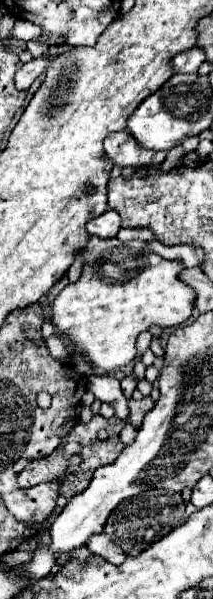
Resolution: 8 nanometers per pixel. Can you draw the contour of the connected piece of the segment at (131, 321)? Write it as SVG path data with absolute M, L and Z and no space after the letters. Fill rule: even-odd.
M89 236L81 256L85 264L79 280L69 282L51 304L55 336L65 344L69 356L81 354L93 366L111 372L133 362L139 332L153 324L161 328L177 326L191 316L195 292L179 280L179 272L185 266L149 252L145 242ZM111 254L117 254L115 264L109 260Z

